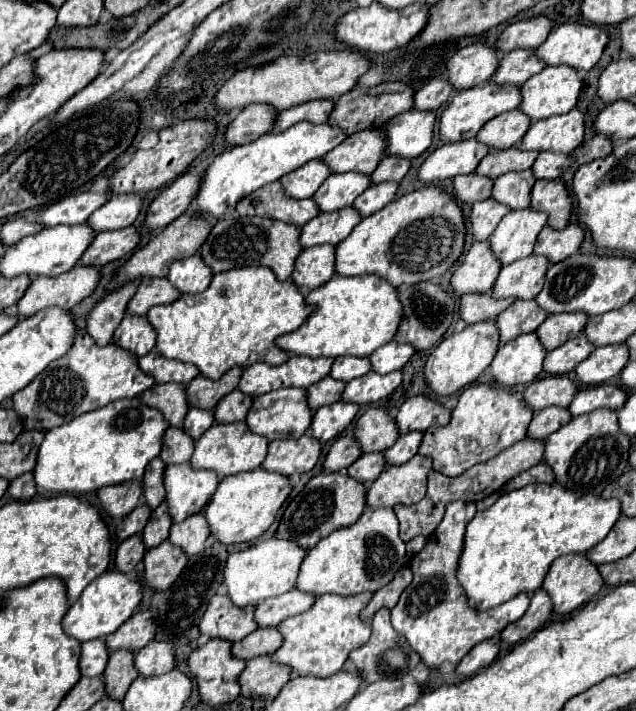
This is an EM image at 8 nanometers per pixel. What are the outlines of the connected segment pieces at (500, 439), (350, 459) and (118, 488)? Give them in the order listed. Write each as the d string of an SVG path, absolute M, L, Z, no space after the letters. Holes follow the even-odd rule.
M490 384L468 386L460 394L458 404L452 410L450 424L432 426L430 430L426 430L418 454L432 458L436 472L444 476L460 476L464 470L480 462L488 462L504 448L526 438L530 420L532 420L532 410L526 406L522 394ZM504 432L506 432L506 440L504 440Z
M340 436L332 446L324 460L324 472L340 472L346 470L362 456L362 448L354 436Z
M122 482L114 486L104 486L98 490L98 498L112 518L122 518L140 504L142 482Z

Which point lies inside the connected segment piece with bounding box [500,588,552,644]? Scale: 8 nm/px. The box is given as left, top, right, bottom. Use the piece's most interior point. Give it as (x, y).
(537, 615)

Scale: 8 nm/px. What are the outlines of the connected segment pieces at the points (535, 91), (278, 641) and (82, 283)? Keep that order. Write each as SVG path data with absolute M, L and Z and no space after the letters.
M546 66L540 74L522 84L520 110L532 118L532 122L570 112L582 90L582 76L570 66Z
M258 628L246 638L234 642L232 654L242 660L252 660L256 656L274 654L274 650L278 650L280 646L282 646L282 634L278 632L278 628L266 628L266 630Z
M78 264L62 276L34 278L18 304L18 314L28 318L48 306L70 310L96 290L100 276L100 268Z

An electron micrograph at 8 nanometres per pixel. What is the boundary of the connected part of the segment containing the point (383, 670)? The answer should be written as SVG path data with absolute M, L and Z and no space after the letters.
M382 608L382 610L378 610L374 614L370 640L362 648L354 650L350 654L350 660L362 672L362 676L364 676L366 682L374 682L374 680L380 680L380 678L400 678L400 676L408 674L420 662L420 658L414 654L414 650L410 650L406 638L402 638L402 634L398 634L392 628L390 610L388 608Z

